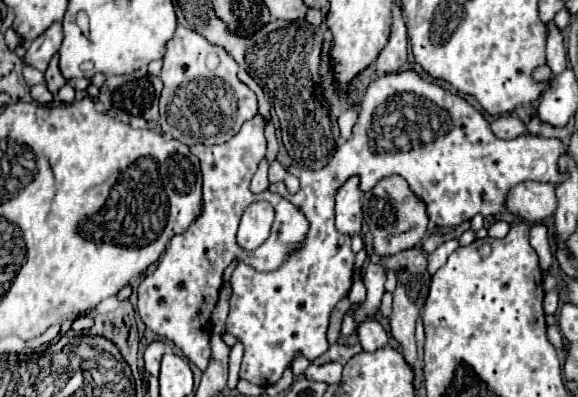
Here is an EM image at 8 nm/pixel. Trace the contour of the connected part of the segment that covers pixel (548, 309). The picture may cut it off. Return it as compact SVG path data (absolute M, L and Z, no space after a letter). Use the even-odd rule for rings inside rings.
M555 291L545 292L543 300L543 308L546 315L555 313L558 307L559 296Z

